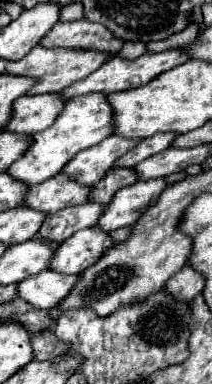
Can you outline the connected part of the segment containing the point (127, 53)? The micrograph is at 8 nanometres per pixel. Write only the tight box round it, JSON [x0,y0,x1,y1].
[119,43,145,59]

